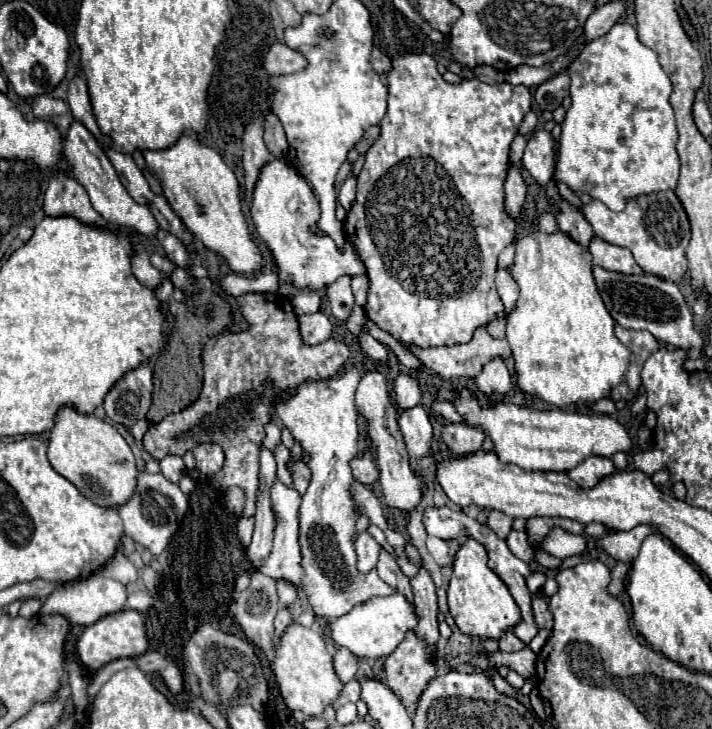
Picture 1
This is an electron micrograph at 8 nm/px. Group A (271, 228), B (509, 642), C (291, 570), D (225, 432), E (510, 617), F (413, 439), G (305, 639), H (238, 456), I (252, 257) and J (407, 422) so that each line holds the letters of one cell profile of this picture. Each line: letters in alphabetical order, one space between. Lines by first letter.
A
B
C
D H
E
F J
G
I

